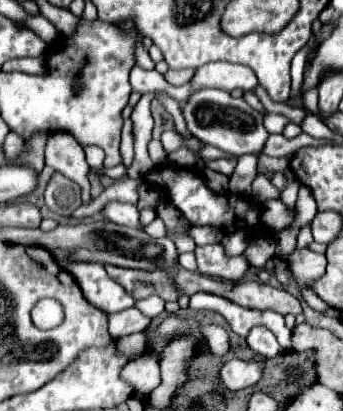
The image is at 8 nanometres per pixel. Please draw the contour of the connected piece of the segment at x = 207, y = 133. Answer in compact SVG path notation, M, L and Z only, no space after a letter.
M203 89L191 95L183 107L183 117L187 121L187 129L199 139L221 151L241 157L241 155L259 155L269 137L263 117L247 105L245 99L235 99L227 91L221 89Z

